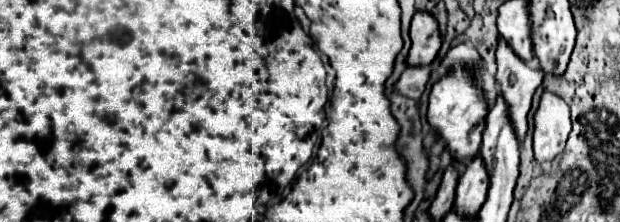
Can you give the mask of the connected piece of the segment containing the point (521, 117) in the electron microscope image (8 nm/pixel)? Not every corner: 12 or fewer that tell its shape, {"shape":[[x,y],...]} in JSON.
{"shape":[[498,40],[496,80],[518,140],[544,70],[530,68]]}

